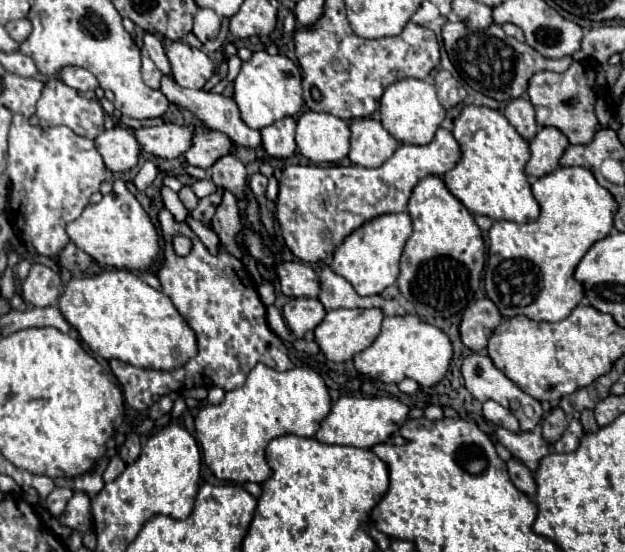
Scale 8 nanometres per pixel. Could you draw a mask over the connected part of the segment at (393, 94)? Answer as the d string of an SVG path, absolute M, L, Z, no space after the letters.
M403 79L385 89L385 93L381 97L379 117L381 117L381 125L397 141L411 143L411 145L427 145L427 143L431 143L435 131L439 129L441 121L445 119L445 109L439 105L435 85L431 81Z

